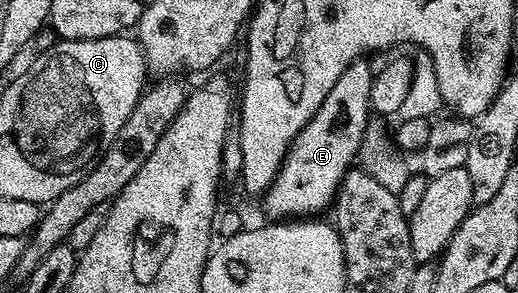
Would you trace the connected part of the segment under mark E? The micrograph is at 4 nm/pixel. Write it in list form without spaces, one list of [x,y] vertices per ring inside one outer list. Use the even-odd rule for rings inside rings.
[[[362,58],[349,65],[342,77],[334,81],[334,89],[326,93],[326,101],[322,101],[314,117],[290,145],[284,164],[276,174],[276,180],[262,196],[264,211],[269,220],[288,221],[293,217],[316,217],[333,206],[342,177],[353,170],[354,160],[360,154],[362,137],[373,114],[370,85],[374,67],[368,62],[367,58]]]

